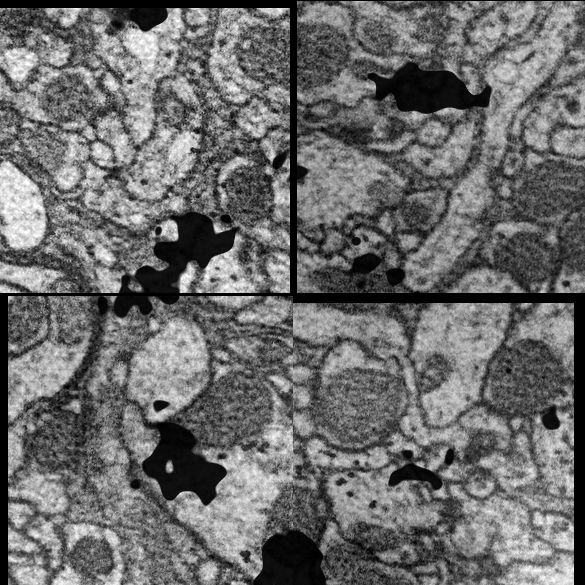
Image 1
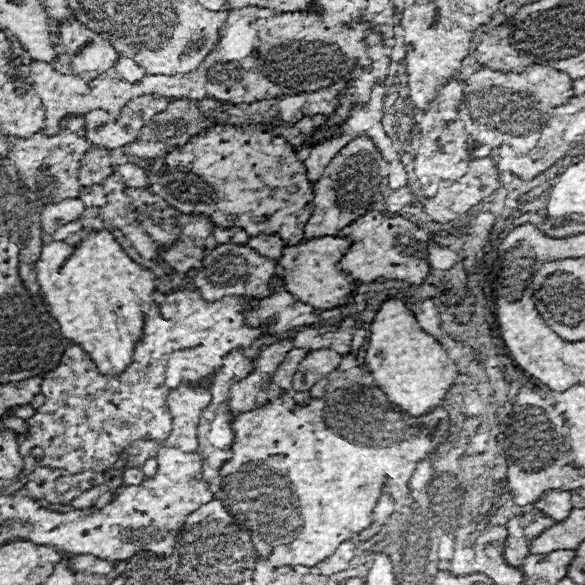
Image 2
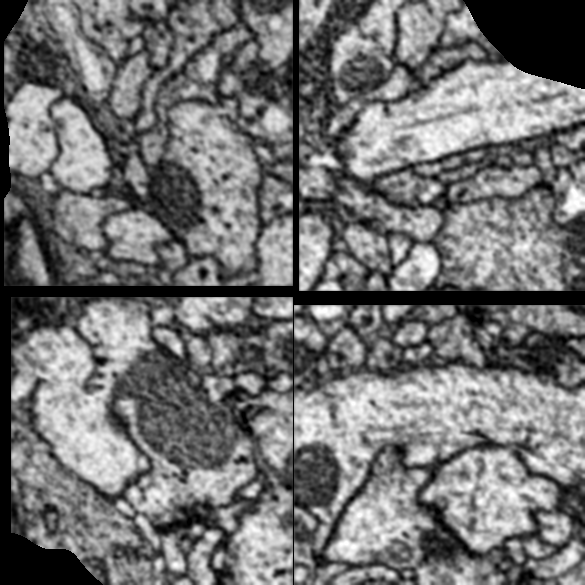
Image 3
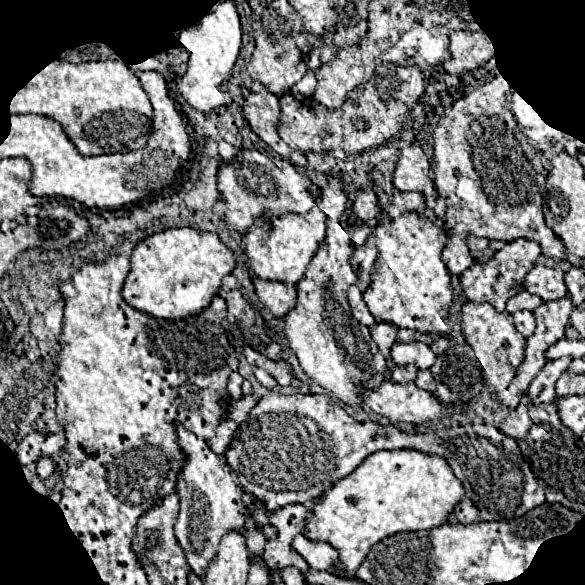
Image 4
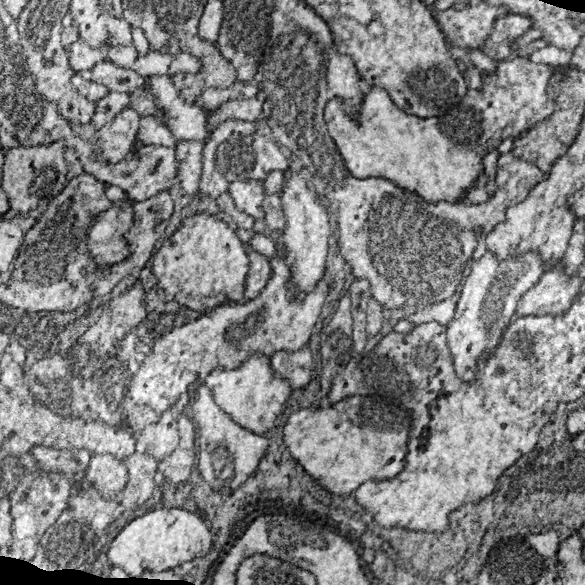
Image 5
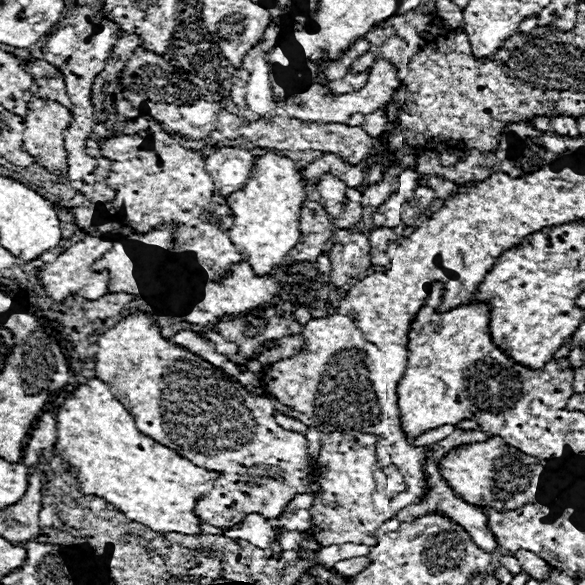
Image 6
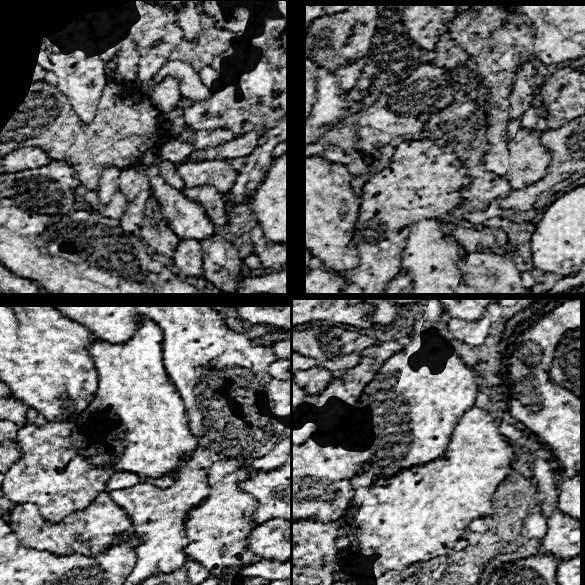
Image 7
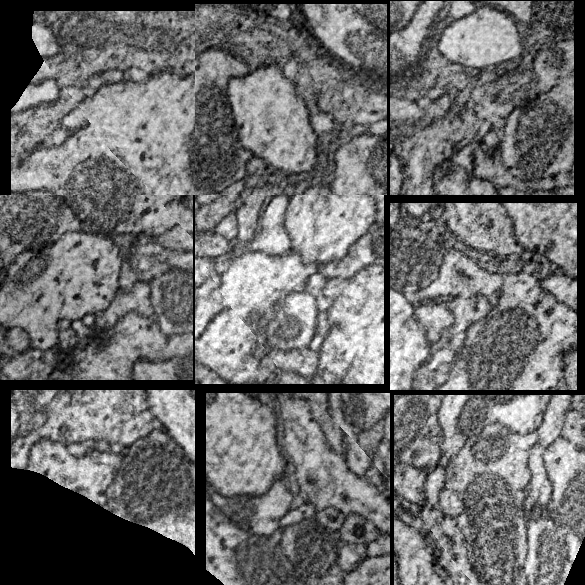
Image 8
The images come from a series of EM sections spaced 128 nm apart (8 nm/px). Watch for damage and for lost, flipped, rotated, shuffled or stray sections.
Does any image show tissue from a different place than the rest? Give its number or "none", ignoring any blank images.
none

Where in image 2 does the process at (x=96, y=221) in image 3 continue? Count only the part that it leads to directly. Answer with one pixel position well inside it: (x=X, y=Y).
(x=386, y=248)

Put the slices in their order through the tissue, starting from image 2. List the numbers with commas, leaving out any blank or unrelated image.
2, 8, 1, 4, 5, 7, 6, 3

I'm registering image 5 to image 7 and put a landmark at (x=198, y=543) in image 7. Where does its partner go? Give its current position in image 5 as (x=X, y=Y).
(x=554, y=247)

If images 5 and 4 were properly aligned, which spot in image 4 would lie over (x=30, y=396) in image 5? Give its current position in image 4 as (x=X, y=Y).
(x=399, y=47)

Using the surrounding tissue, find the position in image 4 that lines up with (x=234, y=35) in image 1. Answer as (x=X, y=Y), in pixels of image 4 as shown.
(x=481, y=105)

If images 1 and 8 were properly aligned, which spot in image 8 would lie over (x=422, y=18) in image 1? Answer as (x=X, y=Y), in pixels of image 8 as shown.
(x=496, y=482)

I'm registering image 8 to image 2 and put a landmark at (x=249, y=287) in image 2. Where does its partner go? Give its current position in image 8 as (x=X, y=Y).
(x=275, y=299)

